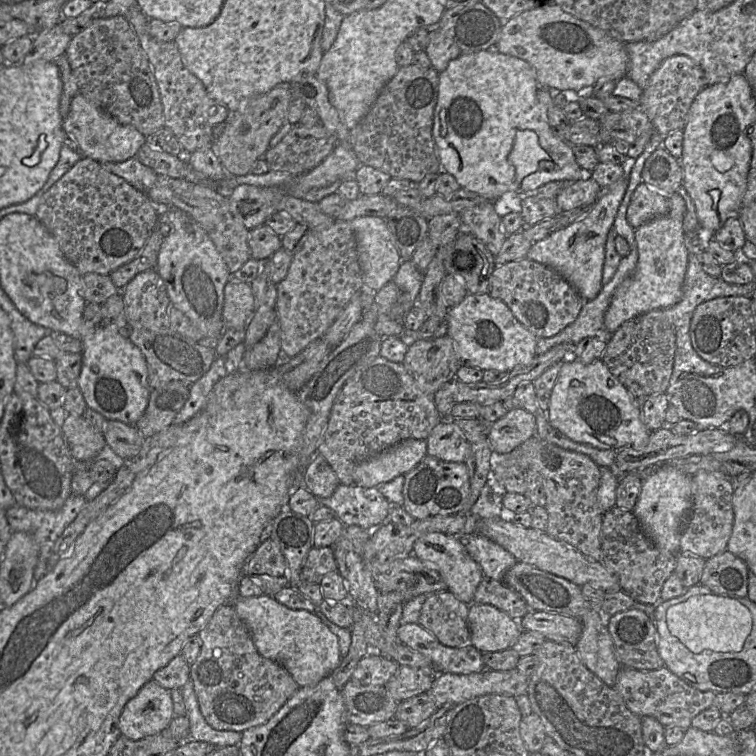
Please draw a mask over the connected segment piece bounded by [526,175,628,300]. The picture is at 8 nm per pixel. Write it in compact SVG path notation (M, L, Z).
M624 175L603 192L591 206L587 215L558 229L548 237L531 245L526 258L556 270L567 280L584 300L594 299L602 288L602 271L605 260L605 244L608 233L625 195L628 177Z

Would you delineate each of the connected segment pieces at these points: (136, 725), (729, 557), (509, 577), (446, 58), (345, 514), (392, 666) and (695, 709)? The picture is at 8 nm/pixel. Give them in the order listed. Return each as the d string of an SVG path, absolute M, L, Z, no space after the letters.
M151 679L124 706L119 717L119 730L122 736L140 740L159 734L173 717L170 690Z
M725 550L706 560L700 583L718 595L746 597L748 573L747 564Z
M517 561L505 573L502 582L519 593L530 610L555 612L579 618L581 610L590 603L575 583L521 561Z
M435 27L429 32L429 42L425 50L433 67L438 73L444 71L449 62L462 54L453 38Z
M339 485L332 496L318 499L319 505L332 509L345 525L357 525L373 531L389 521L392 504L376 488L353 485Z
M370 651L359 661L350 679L362 685L384 686L399 668L394 660Z
M622 666L614 688L626 706L639 717L652 716L664 727L678 726L687 730L692 719L715 704L716 693L698 690L673 674L666 666L656 670L641 671Z

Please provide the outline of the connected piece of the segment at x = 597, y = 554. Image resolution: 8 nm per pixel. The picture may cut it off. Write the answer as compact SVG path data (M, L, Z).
M537 435L525 441L519 449L519 468L524 471L534 469L543 478L548 535L572 545L595 561L601 561L600 535L603 513L598 504L601 478L599 466L589 456L565 450L540 439Z

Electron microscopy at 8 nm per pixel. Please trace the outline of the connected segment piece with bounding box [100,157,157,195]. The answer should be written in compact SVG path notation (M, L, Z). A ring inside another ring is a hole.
M137 157L123 162L105 162L100 164L109 172L126 180L145 195L157 180L157 174L154 170L141 163Z

